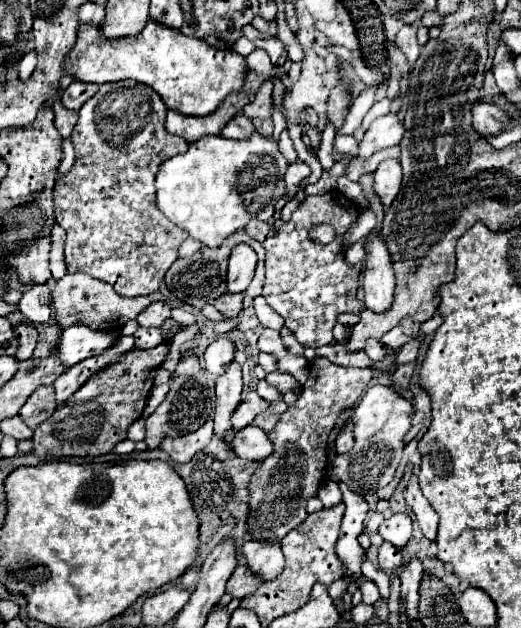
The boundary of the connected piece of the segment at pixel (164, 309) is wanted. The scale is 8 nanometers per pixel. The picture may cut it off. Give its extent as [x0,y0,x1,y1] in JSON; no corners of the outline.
[136,300,170,326]

